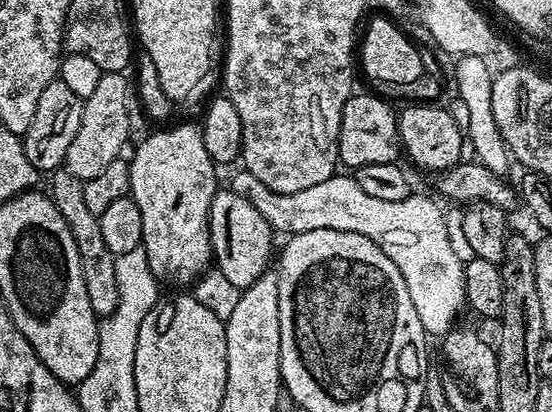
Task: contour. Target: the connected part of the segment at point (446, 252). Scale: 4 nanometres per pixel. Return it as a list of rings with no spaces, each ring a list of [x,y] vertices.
[[[237,170],[232,176],[230,190],[234,194],[242,194],[258,210],[266,222],[277,233],[297,236],[306,230],[346,230],[357,232],[370,242],[374,242],[398,266],[402,278],[406,282],[406,290],[410,290],[410,302],[414,302],[414,311],[422,321],[425,333],[432,338],[443,337],[457,323],[456,315],[466,308],[466,286],[464,285],[465,263],[458,260],[450,246],[450,234],[447,233],[447,219],[443,210],[428,196],[409,194],[398,202],[386,202],[383,198],[374,198],[366,194],[362,186],[358,186],[355,175],[337,174],[326,178],[326,182],[318,182],[318,186],[306,186],[306,190],[298,190],[294,194],[282,194],[262,186],[254,174]]]

